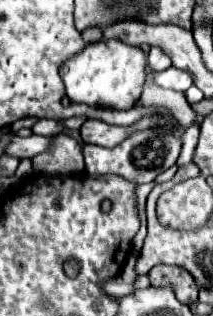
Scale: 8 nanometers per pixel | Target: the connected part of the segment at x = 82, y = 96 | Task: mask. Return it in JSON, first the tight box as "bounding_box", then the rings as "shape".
{"bounding_box":[59,39,147,109],"shape":[[[101,39],[97,43],[87,43],[81,53],[69,57],[67,65],[61,67],[59,73],[69,99],[103,109],[131,109],[143,93],[147,79],[147,55],[139,47],[129,47],[123,41]]]}

